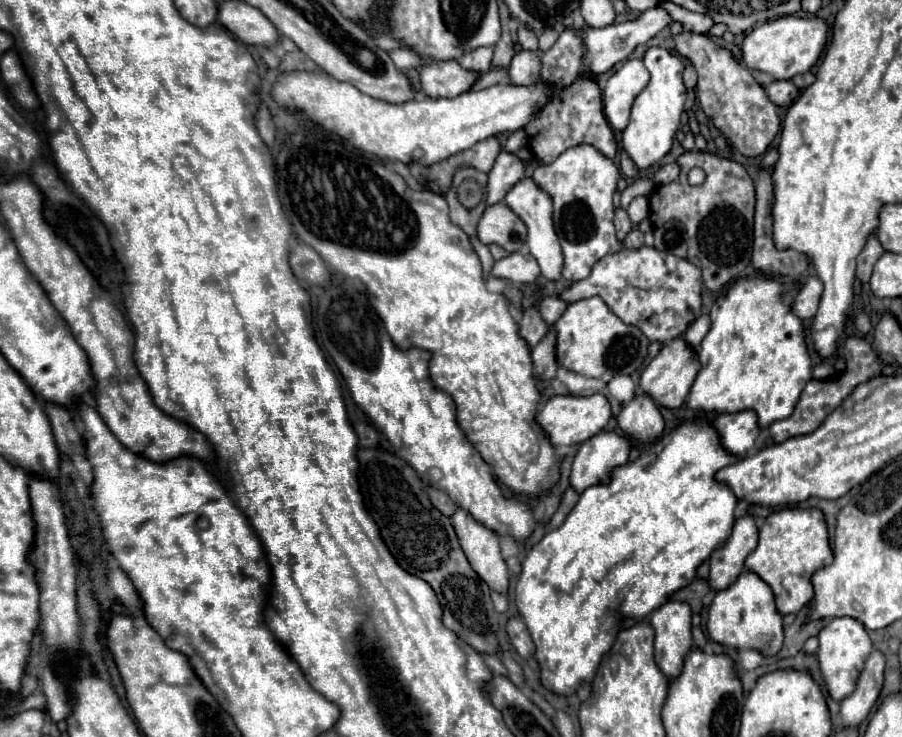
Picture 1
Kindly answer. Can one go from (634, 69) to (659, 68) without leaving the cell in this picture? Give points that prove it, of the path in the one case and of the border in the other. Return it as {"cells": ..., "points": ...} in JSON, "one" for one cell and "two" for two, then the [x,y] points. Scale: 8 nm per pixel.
{"cells":"two","points":[[622,132],[629,124],[631,109],[637,95],[649,83],[650,73],[647,71],[641,56]]}

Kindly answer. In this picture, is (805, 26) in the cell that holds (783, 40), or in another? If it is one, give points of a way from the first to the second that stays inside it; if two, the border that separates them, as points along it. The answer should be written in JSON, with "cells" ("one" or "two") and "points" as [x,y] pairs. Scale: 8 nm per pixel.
{"cells":"one","points":[[783,39]]}

